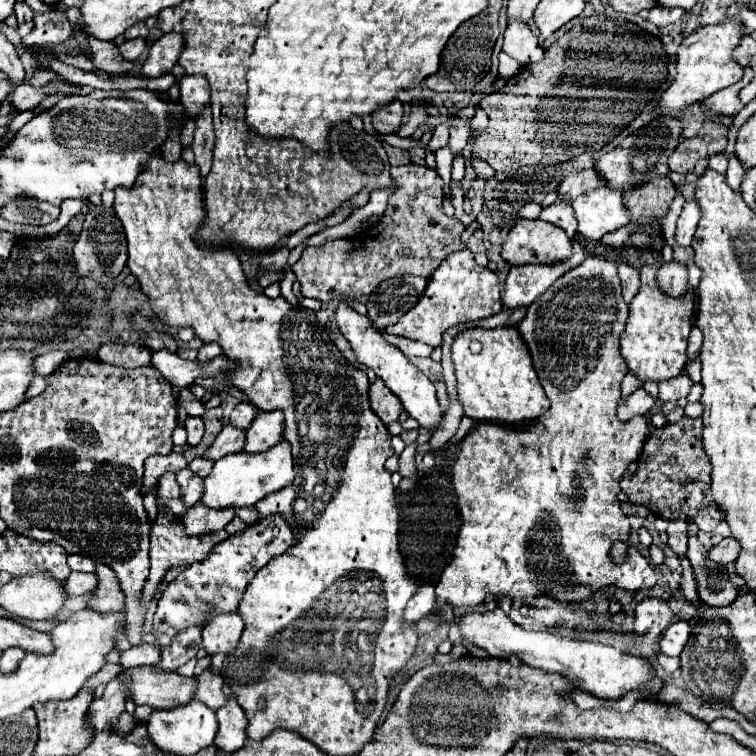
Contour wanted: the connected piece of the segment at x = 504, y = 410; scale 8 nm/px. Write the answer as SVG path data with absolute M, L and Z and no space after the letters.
M516 327L468 329L460 333L452 345L452 361L454 361L454 373L456 373L458 401L464 407L464 415L474 421L496 421L502 425L528 425L528 423L534 423L540 415L544 415L550 407L548 397L532 365L528 347L524 345Z

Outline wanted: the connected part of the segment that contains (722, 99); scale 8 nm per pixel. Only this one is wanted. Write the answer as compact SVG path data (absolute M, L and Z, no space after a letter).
M730 85L730 87L710 95L702 105L704 105L706 111L716 111L716 113L724 113L724 115L736 115L744 107L744 103L738 99L738 91L740 91L740 87Z

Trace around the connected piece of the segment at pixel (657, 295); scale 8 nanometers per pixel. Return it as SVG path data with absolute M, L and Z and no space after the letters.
M644 265L640 271L642 285L640 293L630 305L630 317L622 333L622 357L628 363L630 373L634 373L640 383L644 381L668 381L680 375L686 367L686 343L692 329L694 297L686 293L682 299L672 299L656 287L656 267Z

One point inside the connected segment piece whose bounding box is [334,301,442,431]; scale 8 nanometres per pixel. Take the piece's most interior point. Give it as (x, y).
(417, 393)

